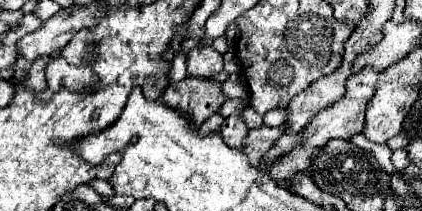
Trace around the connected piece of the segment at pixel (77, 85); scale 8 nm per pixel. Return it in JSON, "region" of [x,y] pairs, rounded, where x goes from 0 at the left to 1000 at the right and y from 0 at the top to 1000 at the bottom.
{"region":[[[147,270],[118,280],[109,318],[109,365],[114,365],[114,422],[104,441],[85,441],[95,469],[118,469],[118,450],[137,412],[156,412],[166,431],[199,431],[199,422],[223,422],[232,393],[218,355],[213,299],[194,318],[166,318]]]}

